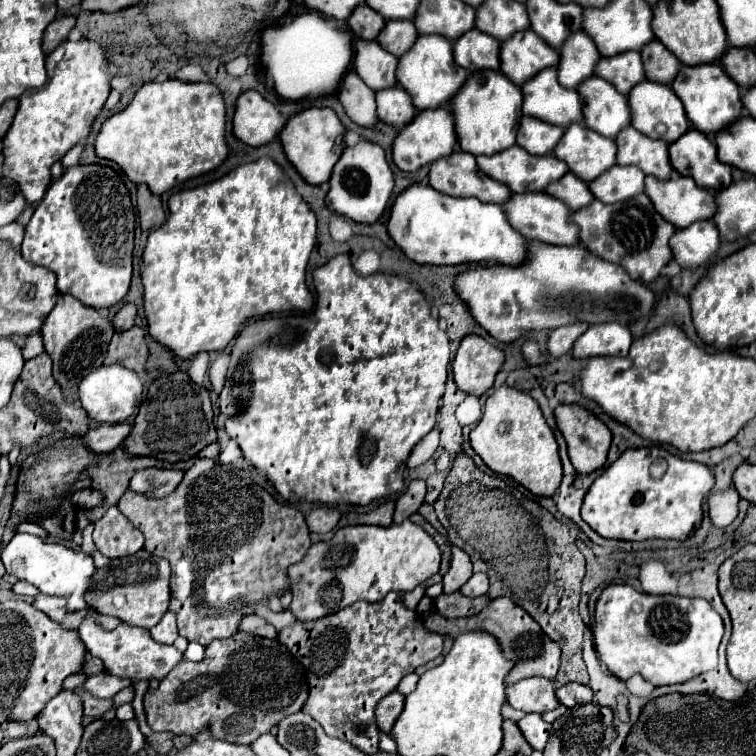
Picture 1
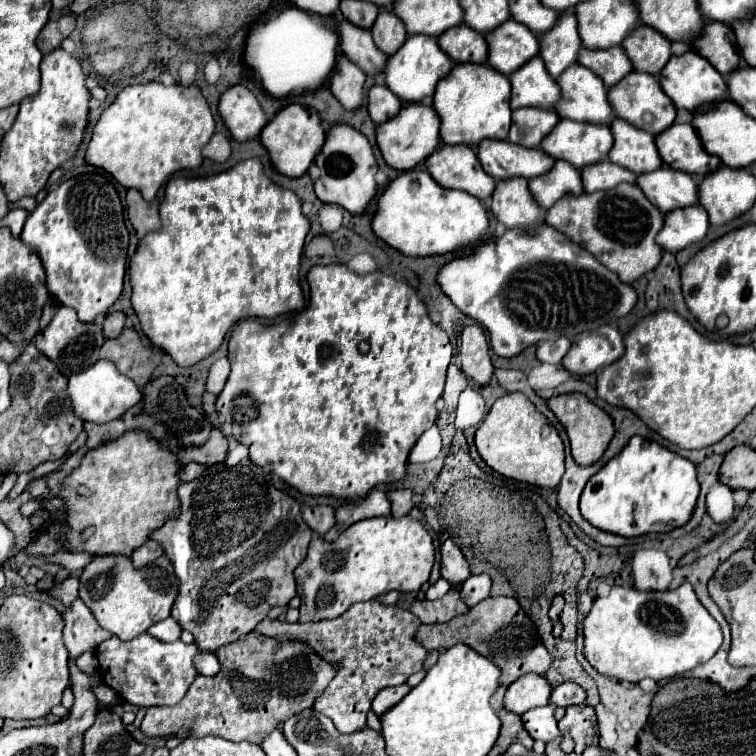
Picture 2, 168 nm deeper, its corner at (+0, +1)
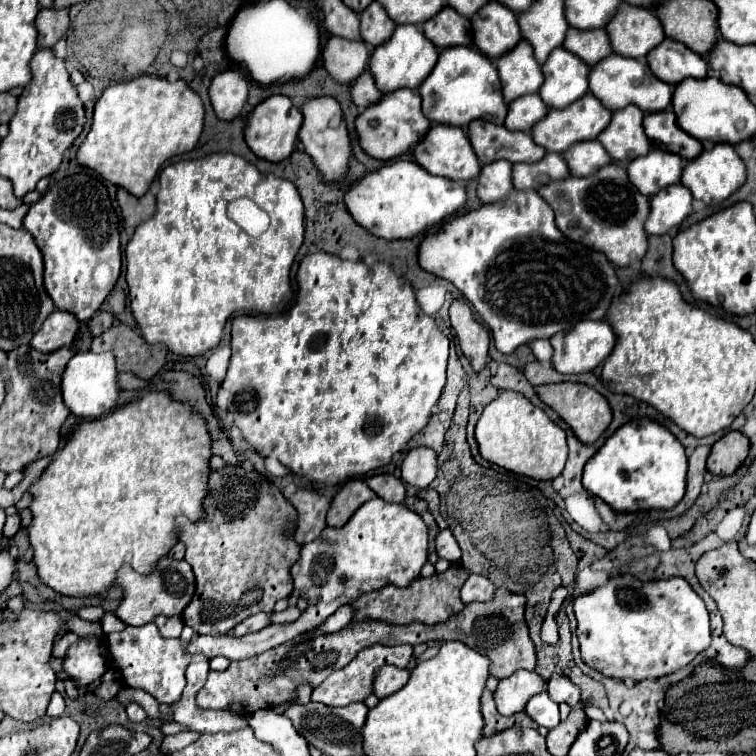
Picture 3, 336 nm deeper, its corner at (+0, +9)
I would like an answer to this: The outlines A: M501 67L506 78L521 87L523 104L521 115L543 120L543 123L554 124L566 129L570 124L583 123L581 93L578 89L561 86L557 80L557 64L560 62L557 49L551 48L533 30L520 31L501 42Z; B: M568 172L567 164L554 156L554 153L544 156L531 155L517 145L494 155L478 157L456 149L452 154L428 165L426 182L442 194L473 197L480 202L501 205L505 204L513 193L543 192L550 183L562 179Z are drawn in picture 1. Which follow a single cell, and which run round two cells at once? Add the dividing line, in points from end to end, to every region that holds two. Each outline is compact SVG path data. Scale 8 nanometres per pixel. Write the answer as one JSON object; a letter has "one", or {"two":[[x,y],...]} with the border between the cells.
{"A":{"two":[[556,67],[549,66],[545,68],[520,86]]},"B":{"two":[[476,157],[477,166],[491,178],[501,181],[512,193]]}}

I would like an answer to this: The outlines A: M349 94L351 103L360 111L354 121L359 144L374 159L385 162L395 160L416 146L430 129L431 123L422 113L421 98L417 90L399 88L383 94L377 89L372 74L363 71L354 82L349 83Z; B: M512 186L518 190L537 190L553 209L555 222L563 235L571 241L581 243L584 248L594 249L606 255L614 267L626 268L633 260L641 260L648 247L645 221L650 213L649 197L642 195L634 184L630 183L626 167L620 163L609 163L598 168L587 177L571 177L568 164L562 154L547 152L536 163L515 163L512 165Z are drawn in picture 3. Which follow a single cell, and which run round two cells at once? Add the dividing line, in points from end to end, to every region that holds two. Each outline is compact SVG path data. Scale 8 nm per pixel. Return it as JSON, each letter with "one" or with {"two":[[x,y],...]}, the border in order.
{"A":{"two":[[383,94],[378,100],[360,111]]},"B":{"two":[[569,176],[547,182],[537,190]]}}

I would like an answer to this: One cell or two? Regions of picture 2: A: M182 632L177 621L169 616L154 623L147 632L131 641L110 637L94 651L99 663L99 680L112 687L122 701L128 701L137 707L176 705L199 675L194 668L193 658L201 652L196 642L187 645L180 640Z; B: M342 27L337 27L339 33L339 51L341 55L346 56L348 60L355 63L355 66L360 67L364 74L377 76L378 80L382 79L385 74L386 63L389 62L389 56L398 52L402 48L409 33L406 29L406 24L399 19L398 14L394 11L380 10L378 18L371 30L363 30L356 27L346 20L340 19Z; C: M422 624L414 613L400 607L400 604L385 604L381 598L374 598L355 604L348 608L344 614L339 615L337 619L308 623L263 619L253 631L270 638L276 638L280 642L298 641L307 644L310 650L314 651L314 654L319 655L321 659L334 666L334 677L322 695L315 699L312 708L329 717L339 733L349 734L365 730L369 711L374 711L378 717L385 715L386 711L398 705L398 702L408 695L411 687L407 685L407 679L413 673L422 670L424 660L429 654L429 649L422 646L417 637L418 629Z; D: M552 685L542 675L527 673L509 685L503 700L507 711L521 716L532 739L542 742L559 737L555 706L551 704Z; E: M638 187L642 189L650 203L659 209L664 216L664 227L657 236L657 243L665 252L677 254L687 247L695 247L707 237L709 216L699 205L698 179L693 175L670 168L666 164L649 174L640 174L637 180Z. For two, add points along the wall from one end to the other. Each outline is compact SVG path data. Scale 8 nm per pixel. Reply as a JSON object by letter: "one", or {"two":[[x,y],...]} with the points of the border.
{"A":{"two":[[147,632],[163,642],[179,640]]},"B":{"two":[[371,30],[370,34],[373,42],[388,56]]},"C":{"two":[[405,683],[383,688],[373,698],[370,706],[371,709]]},"D":{"two":[[550,704],[530,708],[520,715]]},"E":{"two":[[698,205],[685,206],[682,209],[674,209],[670,213],[665,214]]}}

